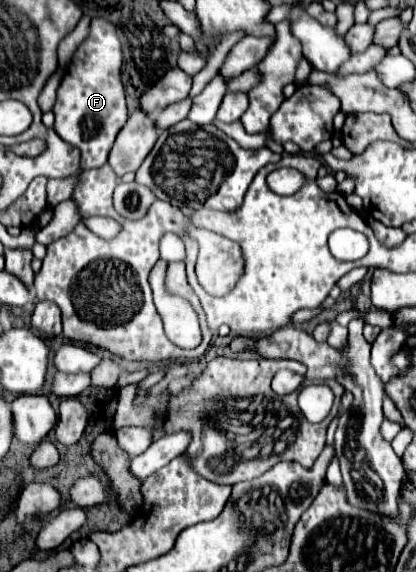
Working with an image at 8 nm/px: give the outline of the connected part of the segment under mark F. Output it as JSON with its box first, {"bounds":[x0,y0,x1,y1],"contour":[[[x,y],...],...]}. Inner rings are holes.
{"bounds":[54,17,128,167],"contour":[[[94,17],[90,33],[76,49],[68,63],[68,71],[58,87],[58,99],[54,105],[54,131],[82,153],[82,167],[100,167],[108,161],[108,153],[114,145],[118,129],[128,119],[124,85],[122,85],[122,49],[116,35],[116,25],[108,19]]]}

